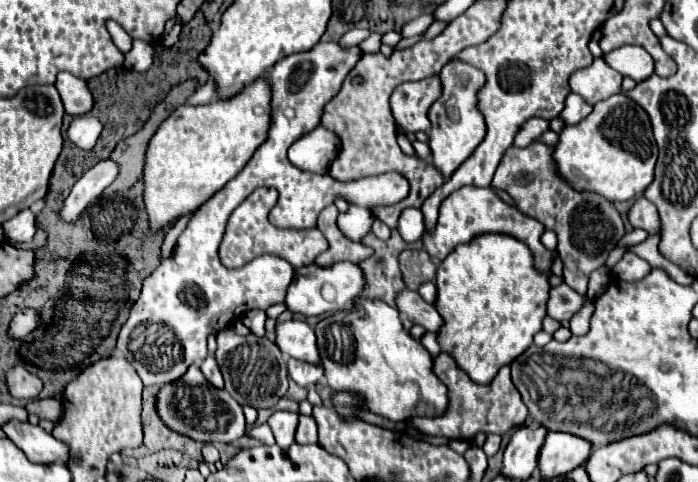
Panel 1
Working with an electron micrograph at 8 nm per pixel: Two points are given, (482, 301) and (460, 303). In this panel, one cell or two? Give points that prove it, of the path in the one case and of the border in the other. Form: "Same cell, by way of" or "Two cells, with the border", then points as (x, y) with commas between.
Same cell, by way of (471, 307)

